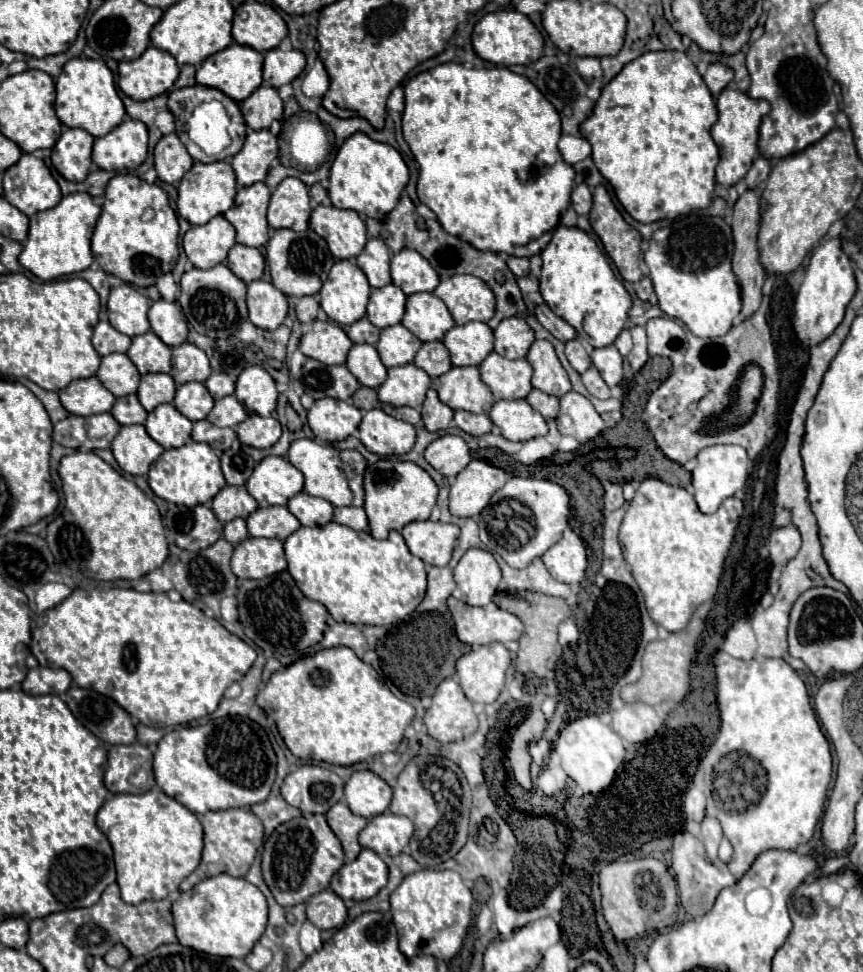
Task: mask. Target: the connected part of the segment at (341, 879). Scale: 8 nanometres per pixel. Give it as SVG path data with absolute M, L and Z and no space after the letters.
M363 848L361 854L335 872L331 888L343 900L367 900L373 898L387 884L387 866L385 862L369 848Z

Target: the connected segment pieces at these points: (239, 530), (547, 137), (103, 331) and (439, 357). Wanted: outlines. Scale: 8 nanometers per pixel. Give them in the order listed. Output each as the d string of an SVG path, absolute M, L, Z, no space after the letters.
M235 518L235 520L227 522L227 524L225 524L223 538L225 538L227 542L231 542L231 544L239 544L239 542L243 542L245 538L249 538L245 520L243 520L243 518Z
M447 62L441 66L435 66L433 70L421 72L419 76L411 78L405 84L405 110L403 110L403 136L419 162L419 182L417 182L417 196L419 200L429 206L445 232L469 242L477 250L489 250L489 252L505 252L509 256L535 256L539 254L549 242L537 242L543 234L557 228L561 214L569 206L569 196L573 190L573 178L575 170L565 164L557 150L557 142L561 138L561 120L555 110L555 106L533 86L533 82L521 74L515 74L504 66L491 65L485 68L467 68L463 63Z
M99 322L93 332L93 348L99 356L107 356L113 352L127 352L131 346L131 338L117 332L109 322Z
M425 342L417 352L413 364L425 370L431 378L439 378L441 374L449 372L453 366L443 342Z

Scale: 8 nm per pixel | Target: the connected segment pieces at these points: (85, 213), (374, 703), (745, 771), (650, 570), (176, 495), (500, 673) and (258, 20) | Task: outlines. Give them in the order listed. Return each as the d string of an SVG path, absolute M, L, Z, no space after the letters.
M85 192L69 194L55 208L33 214L29 224L29 238L19 256L21 266L41 280L55 280L59 276L75 274L89 268L93 262L91 236L99 214L101 206L97 206Z
M327 648L313 656L305 656L291 666L277 670L265 688L257 694L257 704L267 712L269 718L277 724L281 738L293 756L303 760L317 760L339 766L353 766L367 758L395 752L399 742L403 740L405 728L411 724L415 716L415 708L403 700L399 700L379 678L379 674L357 658L351 648Z
M717 652L715 672L721 712L717 742L721 742L719 750L723 750L723 756L713 770L715 812L711 816L721 822L723 834L733 846L733 856L727 862L729 872L741 878L761 852L769 848L795 850L811 840L831 788L833 762L829 742L809 704L805 682L785 660L737 660L727 652Z
M647 478L635 492L621 522L619 542L625 560L631 564L633 578L645 594L649 616L669 632L683 630L699 604L713 598L727 552L733 544L743 502L727 498L721 508L707 516L699 510L691 492Z
M189 440L181 448L165 450L151 466L149 470L149 486L155 492L155 496L181 504L181 506L197 506L207 504L213 500L213 496L225 486L225 478L219 468L219 456L215 450L205 442L193 442Z
M497 642L479 646L461 656L457 662L457 676L465 696L471 702L495 702L505 684L505 672L509 666L511 654Z
M245 2L239 10L247 12L247 20L241 20L239 14L233 18L233 38L237 44L251 46L257 52L267 52L277 48L287 36L285 20L269 4Z

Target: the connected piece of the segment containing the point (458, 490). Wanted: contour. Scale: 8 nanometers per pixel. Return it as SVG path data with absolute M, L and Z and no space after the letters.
M471 460L469 466L457 474L455 478L455 484L451 486L451 492L449 492L449 510L453 516L477 516L481 514L481 510L489 504L489 498L507 482L507 472L497 468L497 466L491 466L483 460Z

